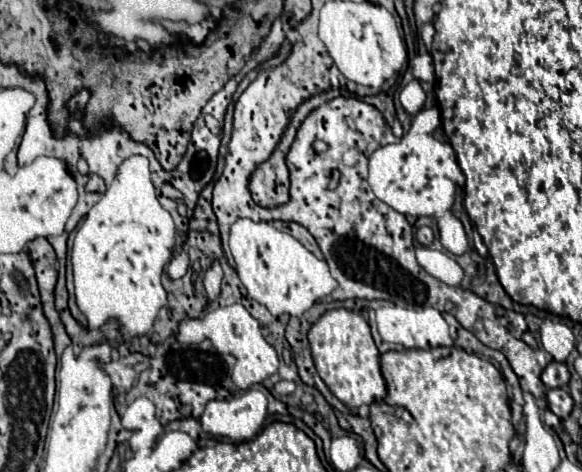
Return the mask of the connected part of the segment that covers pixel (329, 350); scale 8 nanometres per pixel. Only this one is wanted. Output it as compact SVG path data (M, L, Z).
M345 308L325 312L309 330L309 344L315 368L327 388L351 408L373 404L387 396L387 386L379 368L379 350L363 316Z

